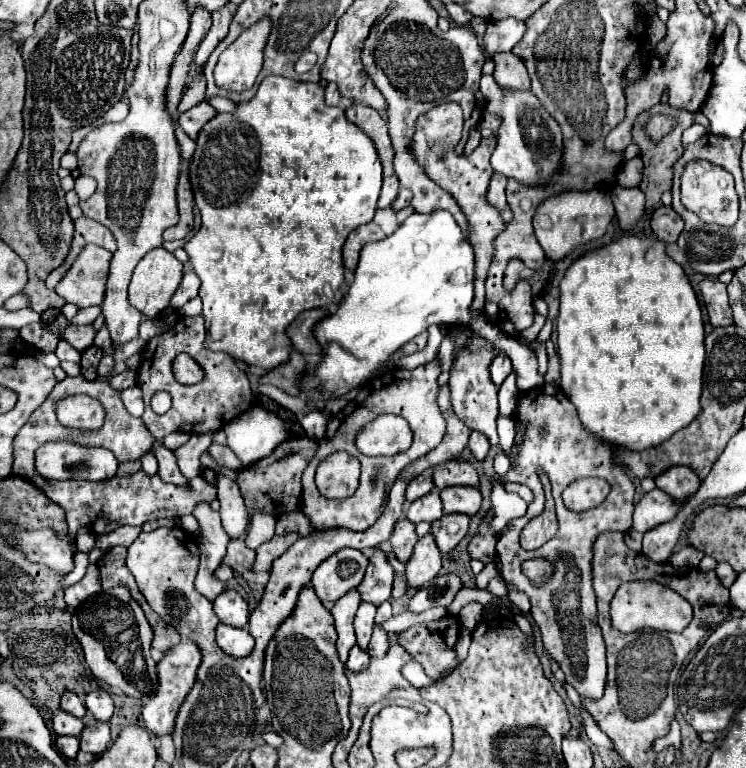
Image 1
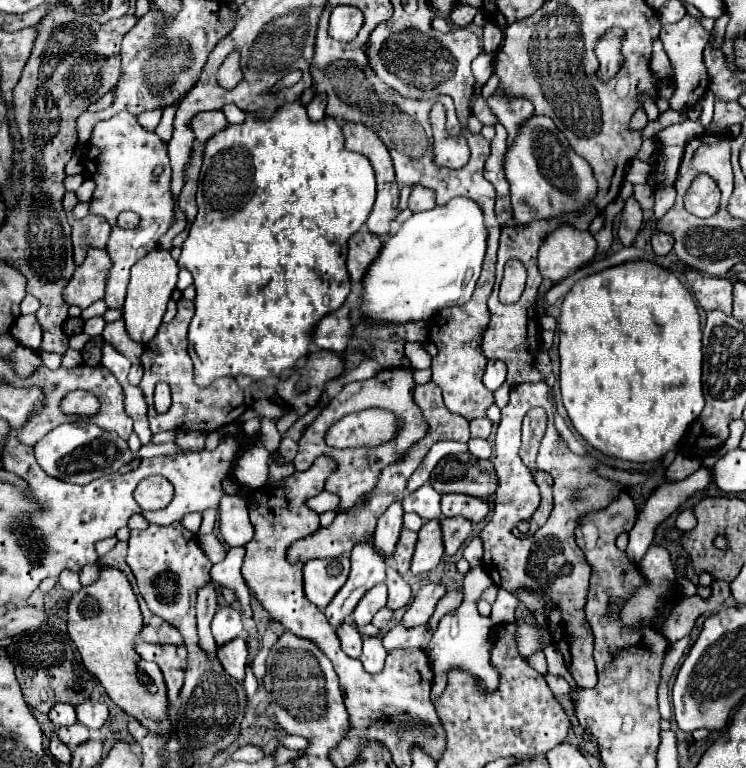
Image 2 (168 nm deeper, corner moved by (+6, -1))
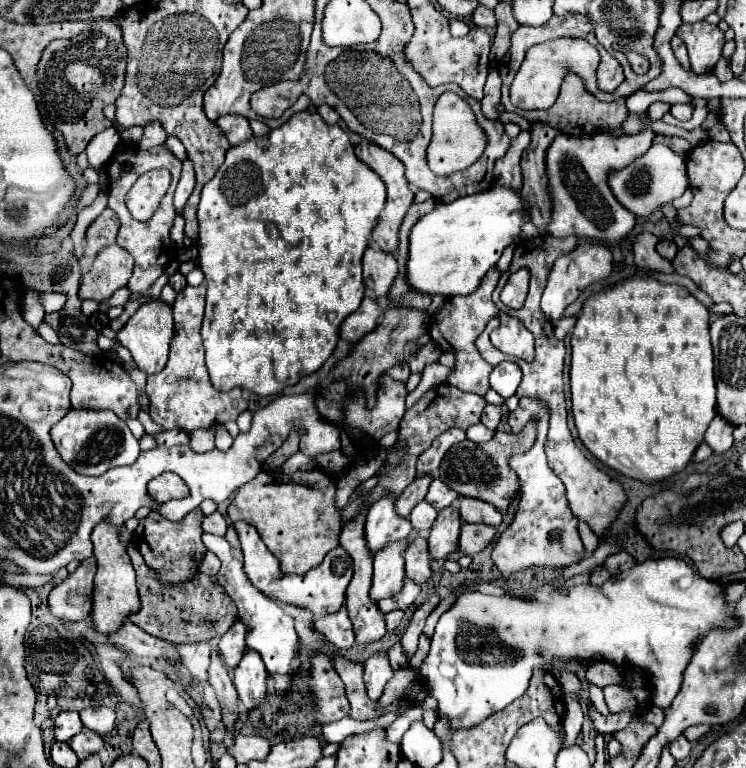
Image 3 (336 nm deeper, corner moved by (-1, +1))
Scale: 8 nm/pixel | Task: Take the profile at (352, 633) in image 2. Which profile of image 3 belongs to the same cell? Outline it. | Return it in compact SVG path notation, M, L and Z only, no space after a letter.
M342 609L336 615L324 615L314 621L314 631L320 633L324 643L334 645L336 649L348 649L354 645L354 631L348 619L348 613Z

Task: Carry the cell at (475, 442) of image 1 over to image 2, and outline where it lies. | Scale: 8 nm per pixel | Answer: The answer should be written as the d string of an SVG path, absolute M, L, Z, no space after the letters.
M487 417L483 419L473 419L471 421L471 437L479 437L479 439L487 439L491 433L491 421Z

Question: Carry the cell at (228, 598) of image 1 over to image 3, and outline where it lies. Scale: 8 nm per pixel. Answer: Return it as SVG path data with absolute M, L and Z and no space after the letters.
M236 621L232 625L232 629L222 635L220 645L218 645L218 653L220 653L220 657L228 669L234 669L240 663L240 659L246 651L244 637L246 637L246 627L242 621Z

